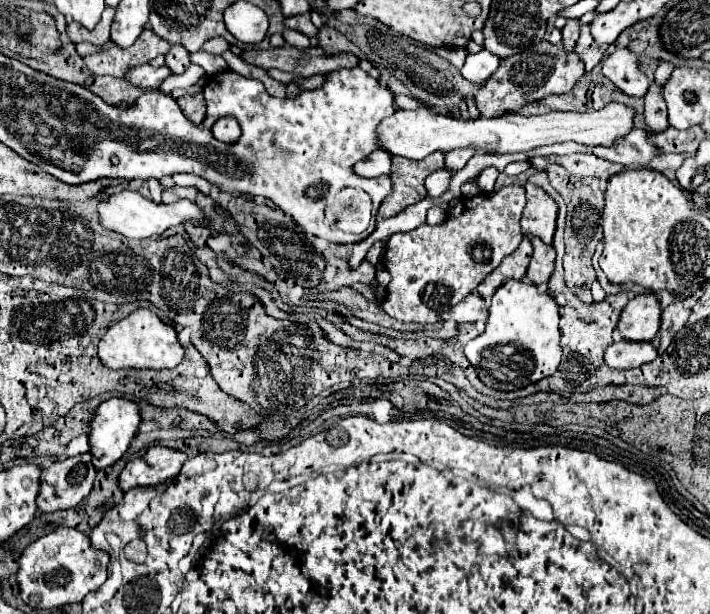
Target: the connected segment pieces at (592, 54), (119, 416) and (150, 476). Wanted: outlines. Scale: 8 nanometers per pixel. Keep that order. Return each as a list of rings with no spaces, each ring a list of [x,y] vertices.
[[[582,24],[580,28],[580,38],[576,42],[576,50],[580,54],[580,58],[586,64],[586,72],[592,70],[596,64],[600,64],[604,52],[608,50],[608,46],[602,46],[594,40],[594,36],[590,34],[590,24]]]
[[[118,396],[118,398],[110,398],[100,404],[92,420],[90,434],[88,434],[90,452],[94,454],[94,466],[98,466],[98,470],[112,466],[116,460],[120,460],[126,454],[126,450],[130,448],[130,442],[138,434],[140,422],[142,422],[142,412],[134,400]]]
[[[154,444],[142,458],[130,460],[120,474],[120,488],[126,492],[136,486],[158,486],[176,478],[188,456],[182,450]]]

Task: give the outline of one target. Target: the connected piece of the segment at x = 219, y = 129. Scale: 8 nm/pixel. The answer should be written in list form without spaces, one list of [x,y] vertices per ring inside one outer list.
[[[220,118],[216,124],[214,124],[214,138],[220,140],[220,142],[226,142],[226,144],[234,144],[238,138],[240,138],[240,126],[234,118]]]

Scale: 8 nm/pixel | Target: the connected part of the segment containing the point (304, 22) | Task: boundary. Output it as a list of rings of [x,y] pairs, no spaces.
[[[296,14],[296,16],[288,16],[286,20],[284,20],[284,24],[286,24],[286,28],[292,28],[292,30],[300,30],[302,34],[306,34],[306,36],[316,36],[316,32],[318,32],[318,28],[312,24],[312,20],[310,20],[310,14]]]

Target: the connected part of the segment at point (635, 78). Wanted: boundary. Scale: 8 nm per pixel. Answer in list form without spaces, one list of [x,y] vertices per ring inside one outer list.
[[[618,48],[606,56],[602,62],[602,74],[628,96],[644,96],[652,86],[652,80],[640,72],[638,54],[630,48]]]

